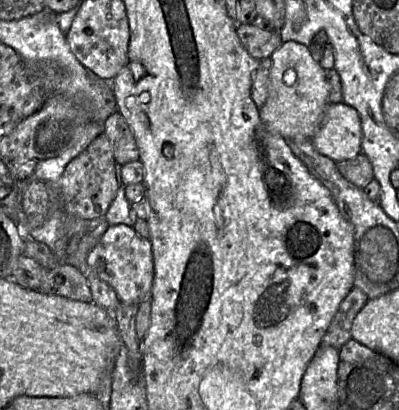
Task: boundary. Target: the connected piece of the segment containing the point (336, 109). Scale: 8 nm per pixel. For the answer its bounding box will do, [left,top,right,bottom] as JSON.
[311,102,362,162]

